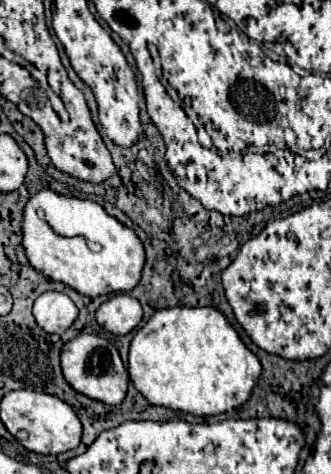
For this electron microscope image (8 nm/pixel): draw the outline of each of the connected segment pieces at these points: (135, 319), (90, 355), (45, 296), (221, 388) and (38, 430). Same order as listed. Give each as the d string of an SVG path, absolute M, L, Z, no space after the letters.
M117 294L103 302L97 310L97 322L111 334L129 334L133 328L139 326L143 318L143 310L139 300L127 296L127 294Z
M79 334L61 348L61 370L71 388L103 404L121 404L127 396L127 374L113 342L97 334Z
M43 292L33 304L37 324L49 334L63 334L77 320L77 306L63 292Z
M175 306L155 312L135 334L129 348L129 376L149 404L187 412L193 416L217 416L243 406L261 376L259 358L245 346L227 316L213 306Z
M13 390L1 400L1 420L5 428L31 452L37 454L59 454L79 446L81 422L75 410L61 398L47 392L35 390Z

